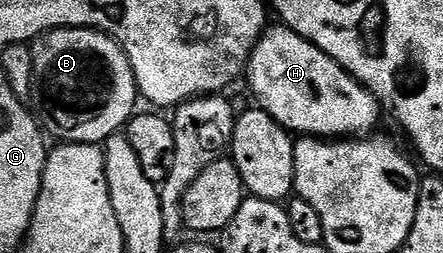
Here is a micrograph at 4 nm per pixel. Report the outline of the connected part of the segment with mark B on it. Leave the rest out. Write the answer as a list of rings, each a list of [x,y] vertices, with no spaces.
[[[55,28],[51,32],[44,32],[43,35],[38,36],[36,40],[32,41],[31,47],[33,49],[31,101],[33,100],[34,104],[32,104],[32,107],[35,109],[36,119],[39,121],[42,129],[50,137],[53,135],[54,141],[66,144],[95,144],[101,146],[104,145],[109,137],[118,135],[128,125],[130,118],[135,115],[135,109],[138,107],[136,104],[137,100],[139,101],[139,93],[131,62],[125,57],[125,51],[118,46],[116,40],[112,40],[104,32],[98,32],[96,28]]]

